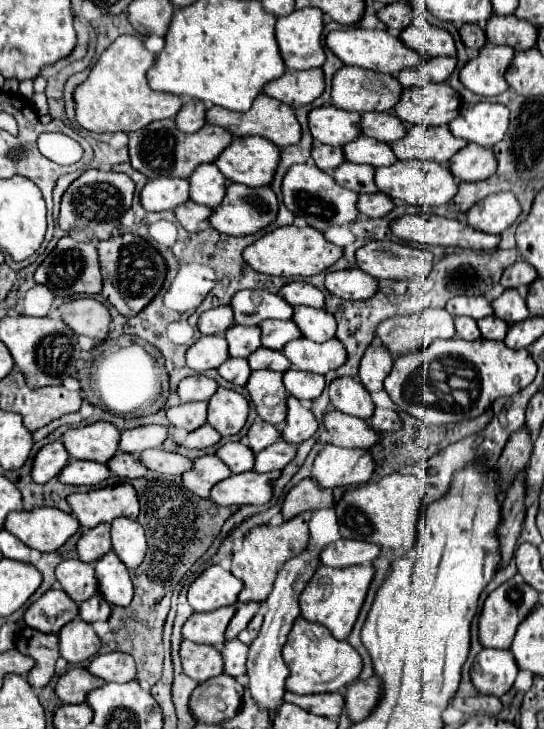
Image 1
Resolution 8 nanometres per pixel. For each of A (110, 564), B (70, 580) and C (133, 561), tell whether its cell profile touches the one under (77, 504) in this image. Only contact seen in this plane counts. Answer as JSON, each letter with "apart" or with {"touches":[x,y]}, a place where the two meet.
{"A":"apart","B":"apart","C":{"touches":[124,517]}}

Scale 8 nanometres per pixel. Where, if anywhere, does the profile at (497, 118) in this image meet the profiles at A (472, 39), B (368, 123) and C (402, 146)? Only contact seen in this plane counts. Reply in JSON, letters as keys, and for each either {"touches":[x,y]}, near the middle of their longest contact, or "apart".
{"A":"apart","B":"apart","C":{"touches":[455,135]}}

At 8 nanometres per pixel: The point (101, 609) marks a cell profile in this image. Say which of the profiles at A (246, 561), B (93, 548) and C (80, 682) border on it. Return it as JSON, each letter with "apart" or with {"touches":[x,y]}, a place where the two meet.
{"A":"apart","B":"apart","C":"apart"}

